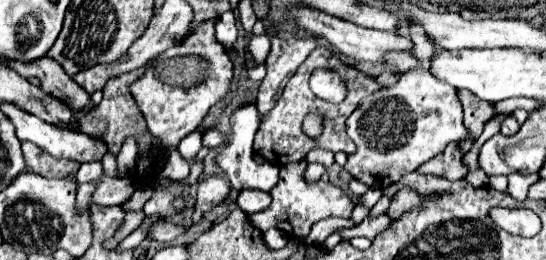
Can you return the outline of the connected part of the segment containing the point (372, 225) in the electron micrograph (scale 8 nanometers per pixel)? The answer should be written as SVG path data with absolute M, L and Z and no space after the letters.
M388 214L366 216L366 218L364 218L358 226L354 226L352 230L340 230L340 232L342 232L342 236L344 236L346 240L350 240L350 238L354 238L354 236L366 236L366 238L374 240L376 232L382 232L382 230L388 226L388 222L392 222L392 218L390 218Z

